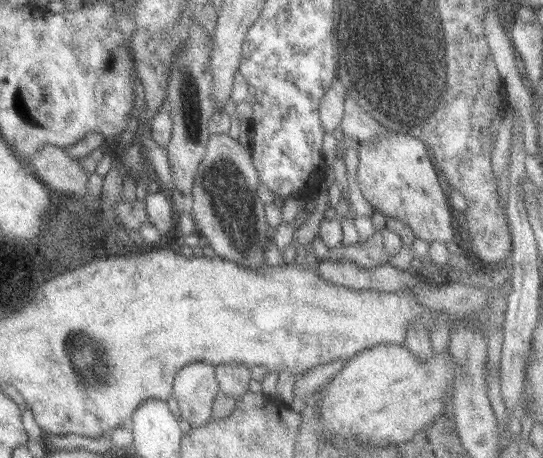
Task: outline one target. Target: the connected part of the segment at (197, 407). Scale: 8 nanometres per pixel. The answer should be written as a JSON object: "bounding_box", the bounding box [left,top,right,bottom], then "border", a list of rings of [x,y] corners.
{"bounding_box":[171,362,219,428],"border":[[[193,362],[180,367],[175,373],[171,399],[178,406],[178,417],[194,428],[212,419],[212,403],[219,391],[214,367]]]}

